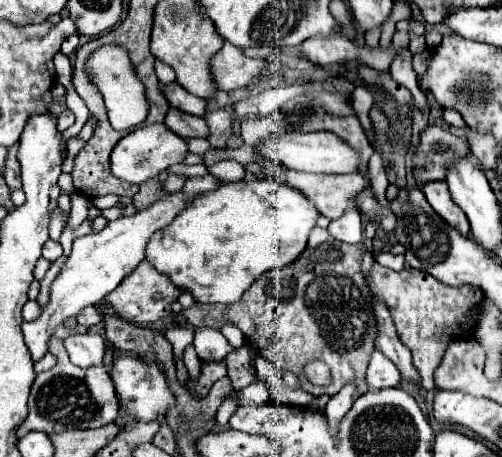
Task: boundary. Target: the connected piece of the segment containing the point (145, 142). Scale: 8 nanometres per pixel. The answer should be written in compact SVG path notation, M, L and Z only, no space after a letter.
M165 123L147 125L143 129L135 129L129 135L125 135L111 153L111 173L127 183L145 183L153 177L157 177L161 171L175 163L183 163L187 157L187 141L173 133Z

